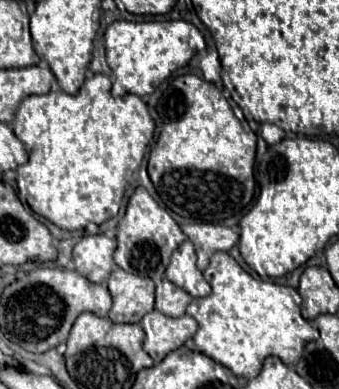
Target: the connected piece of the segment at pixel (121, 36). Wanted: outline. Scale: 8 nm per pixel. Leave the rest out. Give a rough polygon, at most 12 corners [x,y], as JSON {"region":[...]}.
{"region":[[184,20],[105,31],[115,97],[153,93],[205,49]]}

